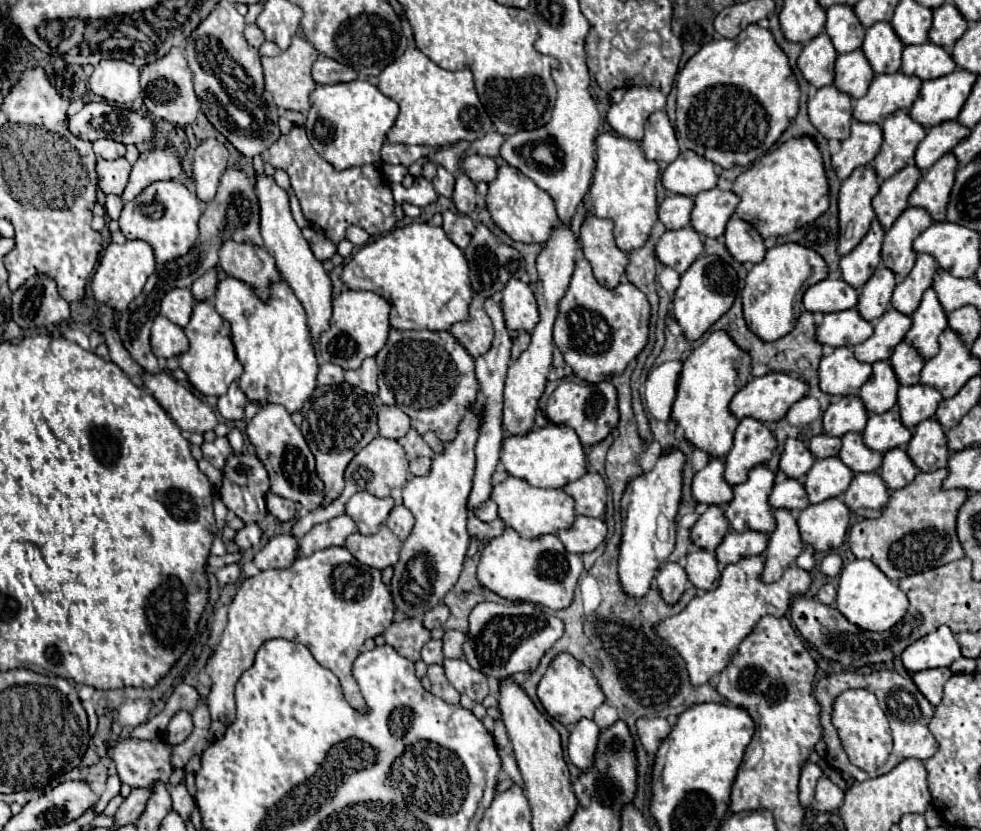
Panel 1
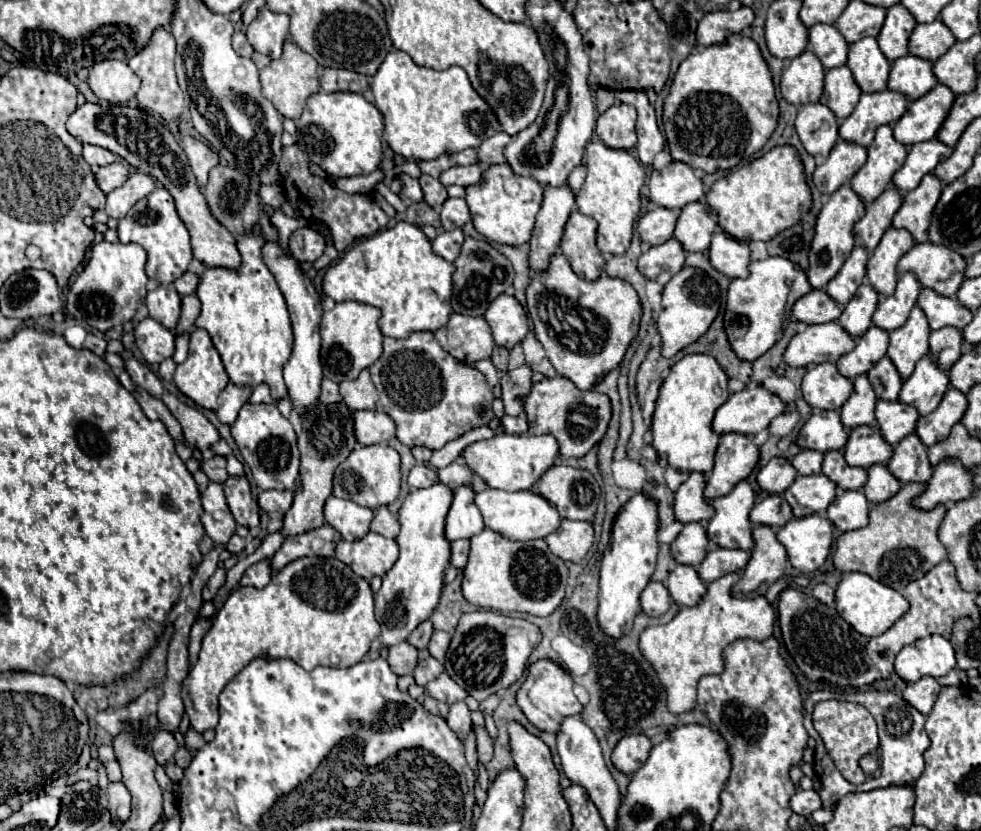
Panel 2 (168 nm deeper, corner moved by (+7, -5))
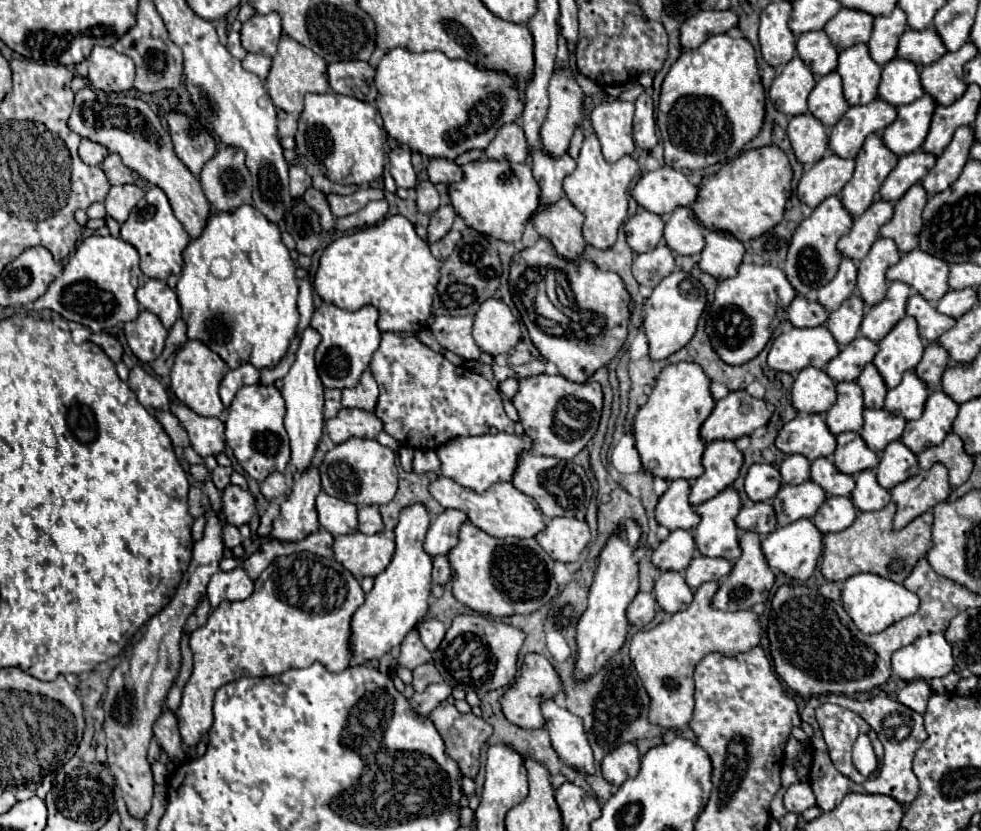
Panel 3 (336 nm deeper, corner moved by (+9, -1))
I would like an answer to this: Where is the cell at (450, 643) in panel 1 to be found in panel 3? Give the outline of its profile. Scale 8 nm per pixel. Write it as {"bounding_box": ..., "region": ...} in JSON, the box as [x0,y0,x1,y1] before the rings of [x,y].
{"bounding_box":[417,620,445,652],"region":[[[425,620],[417,626],[421,642],[425,644],[425,648],[429,652],[435,652],[441,644],[441,640],[445,638],[445,626],[439,620]]]}

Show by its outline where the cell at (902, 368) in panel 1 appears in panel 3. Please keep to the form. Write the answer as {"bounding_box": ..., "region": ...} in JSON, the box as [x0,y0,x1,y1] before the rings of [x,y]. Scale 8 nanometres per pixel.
{"bounding_box":[857,364,887,408],"region":[[[867,364],[865,370],[861,372],[861,376],[857,378],[857,382],[863,388],[865,406],[867,408],[883,408],[887,386],[885,386],[885,380],[881,378],[881,374],[877,372],[875,364]]]}

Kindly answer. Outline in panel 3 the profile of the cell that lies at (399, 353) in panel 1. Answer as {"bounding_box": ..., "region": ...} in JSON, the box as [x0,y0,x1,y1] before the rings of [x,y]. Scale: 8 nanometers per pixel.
{"bounding_box":[369,332,513,450],"region":[[[395,332],[381,334],[381,346],[369,364],[377,384],[379,400],[375,414],[383,420],[383,430],[399,444],[437,450],[457,436],[479,436],[491,428],[513,432],[513,420],[503,410],[501,396],[481,374],[451,364],[439,352],[433,352],[417,336],[401,336]]]}

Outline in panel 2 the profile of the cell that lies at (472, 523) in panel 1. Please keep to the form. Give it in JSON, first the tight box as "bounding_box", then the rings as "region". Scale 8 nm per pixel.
{"bounding_box":[449,540,469,570],"region":[[[455,540],[455,544],[451,544],[449,564],[457,570],[463,570],[467,564],[467,552],[469,552],[469,540]]]}

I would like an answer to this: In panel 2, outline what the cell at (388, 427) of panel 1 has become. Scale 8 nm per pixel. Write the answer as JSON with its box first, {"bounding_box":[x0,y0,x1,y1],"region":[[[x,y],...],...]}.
{"bounding_box":[353,410,395,444],"region":[[[361,410],[353,414],[353,432],[359,444],[383,444],[395,436],[395,422],[377,410]]]}

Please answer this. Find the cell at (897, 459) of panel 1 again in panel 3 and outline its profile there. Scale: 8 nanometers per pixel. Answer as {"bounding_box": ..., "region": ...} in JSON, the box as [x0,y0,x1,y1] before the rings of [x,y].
{"bounding_box":[851,470,891,510],"region":[[[873,470],[859,472],[855,482],[857,486],[851,498],[859,510],[881,510],[891,500],[891,492],[887,488],[881,488],[881,484],[877,484],[877,476]]]}

